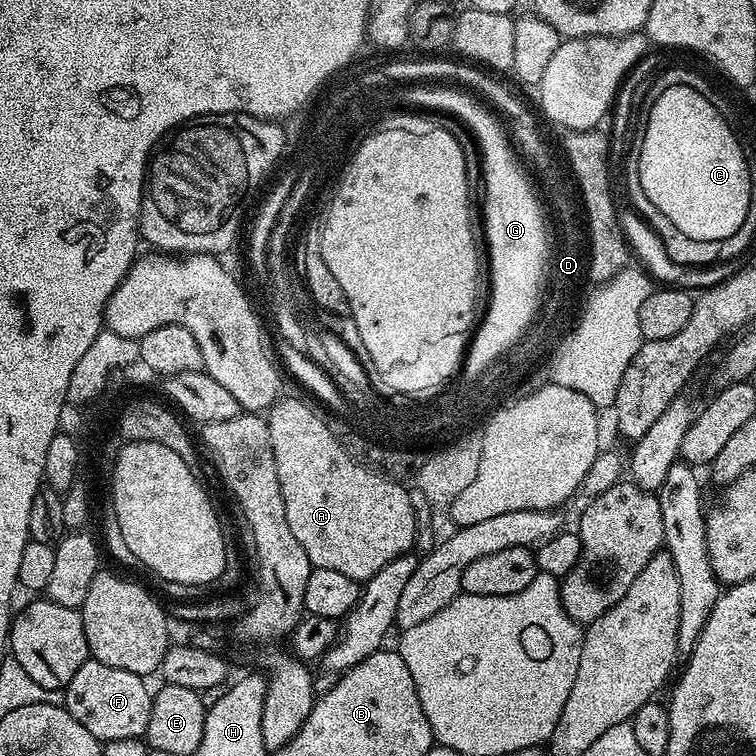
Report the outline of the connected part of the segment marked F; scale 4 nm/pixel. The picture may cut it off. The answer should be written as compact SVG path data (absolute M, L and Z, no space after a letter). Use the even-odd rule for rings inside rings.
M88 659L78 666L78 674L70 678L64 687L65 704L70 715L78 718L90 734L101 742L117 740L118 738L147 737L150 726L150 710L152 709L153 693L148 692L145 677L130 674L130 670L118 670L115 666L106 666L106 662Z

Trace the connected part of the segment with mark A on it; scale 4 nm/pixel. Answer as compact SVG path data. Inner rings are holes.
M281 398L267 409L266 419L270 430L270 446L274 450L274 466L278 470L278 486L282 490L282 502L286 502L286 522L290 522L290 531L294 533L294 538L302 545L302 550L306 550L306 558L310 558L313 568L325 568L326 570L338 570L338 574L346 574L346 578L357 582L366 582L382 566L386 566L394 558L411 553L412 543L416 540L416 526L418 526L417 509L412 500L412 492L407 487L399 485L395 480L388 480L378 472L371 472L360 462L353 453L340 444L339 438L331 433L329 421L315 407L304 406L305 401L287 400Z

